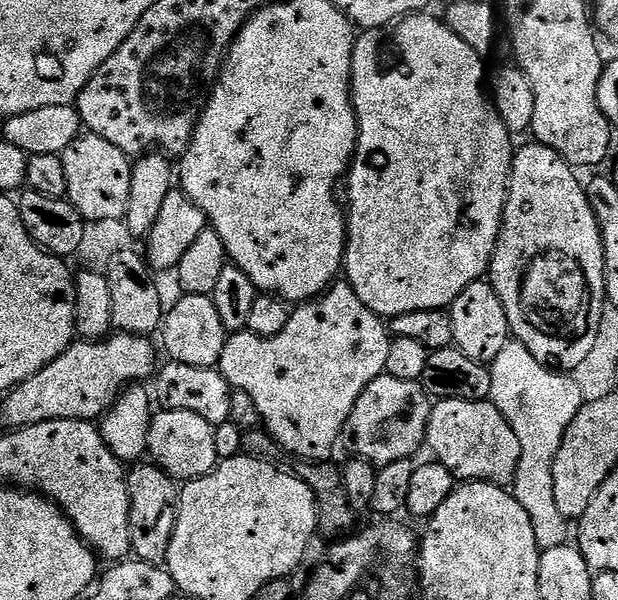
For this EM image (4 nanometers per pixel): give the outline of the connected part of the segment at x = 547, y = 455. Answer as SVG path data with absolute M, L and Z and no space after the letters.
M508 342L505 350L497 354L495 361L489 365L491 369L491 403L501 410L501 414L513 426L513 434L517 434L517 442L521 442L521 458L517 462L517 470L513 481L513 494L525 514L529 514L529 522L533 522L533 534L537 538L537 546L540 550L553 550L553 546L561 546L568 543L567 528L569 522L557 510L557 497L553 495L553 462L557 458L557 450L561 450L561 442L565 438L565 430L573 418L584 406L584 400L577 386L577 382L571 374L564 374L556 369L547 368L525 345L518 342Z

